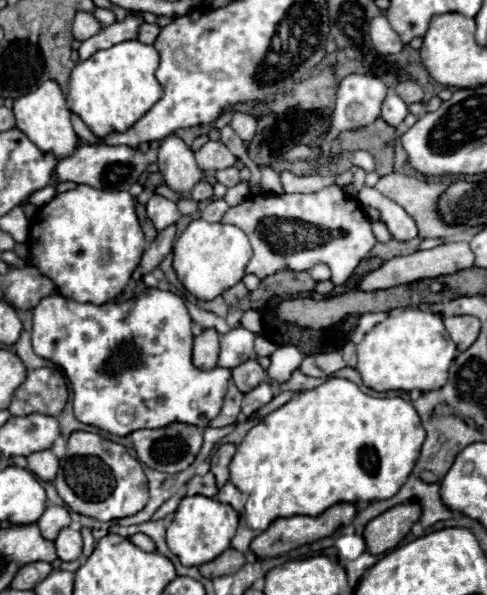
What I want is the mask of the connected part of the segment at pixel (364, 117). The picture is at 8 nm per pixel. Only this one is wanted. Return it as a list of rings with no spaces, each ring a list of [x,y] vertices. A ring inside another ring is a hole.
[[[350,74],[340,82],[336,108],[332,116],[332,134],[354,130],[374,122],[380,116],[380,106],[386,98],[386,84],[376,76]]]

